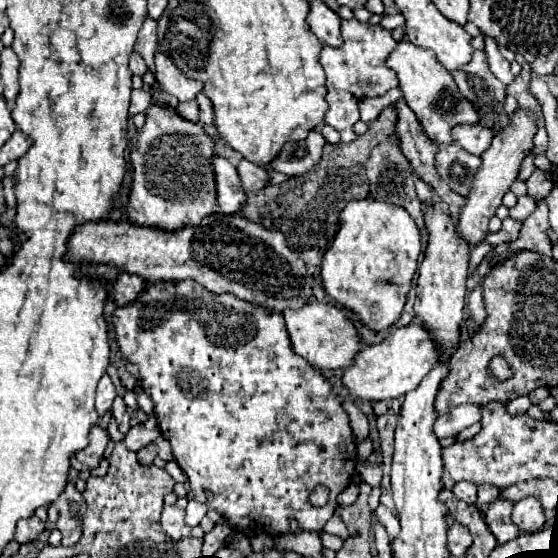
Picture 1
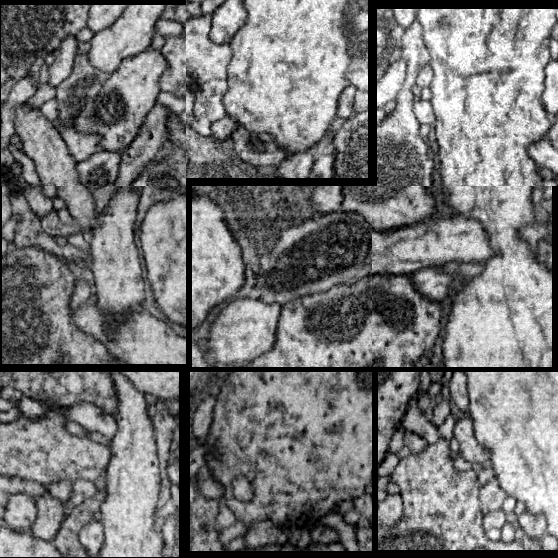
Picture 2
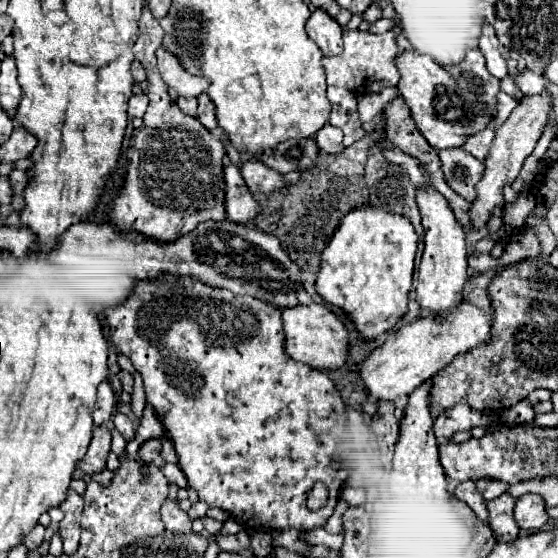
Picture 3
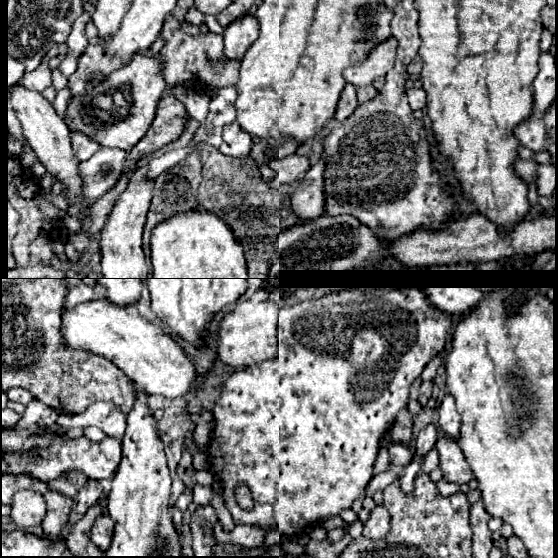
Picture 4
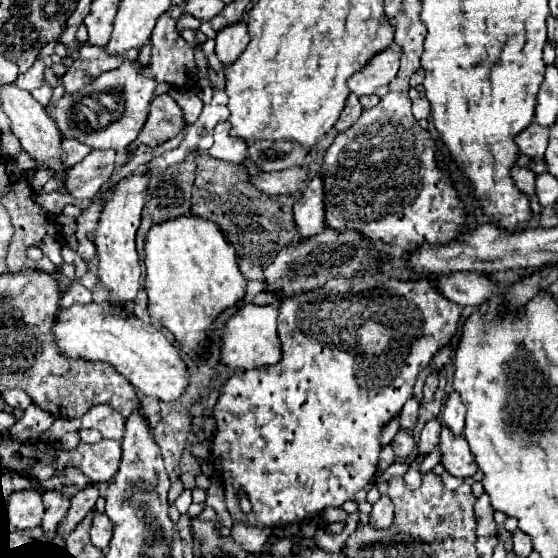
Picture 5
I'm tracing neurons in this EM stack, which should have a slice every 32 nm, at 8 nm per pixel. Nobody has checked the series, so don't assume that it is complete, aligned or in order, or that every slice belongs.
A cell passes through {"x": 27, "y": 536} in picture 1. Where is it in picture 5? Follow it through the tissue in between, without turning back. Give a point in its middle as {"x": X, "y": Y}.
{"x": 522, "y": 545}

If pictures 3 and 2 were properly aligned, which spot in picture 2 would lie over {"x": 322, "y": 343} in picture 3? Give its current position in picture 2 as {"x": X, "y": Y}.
{"x": 241, "y": 338}

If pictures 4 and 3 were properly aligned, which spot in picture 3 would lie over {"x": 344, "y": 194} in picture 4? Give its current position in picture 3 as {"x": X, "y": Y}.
{"x": 209, "y": 203}

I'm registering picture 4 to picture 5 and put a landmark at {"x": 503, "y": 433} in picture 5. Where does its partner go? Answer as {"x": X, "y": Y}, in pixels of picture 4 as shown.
{"x": 498, "y": 441}

